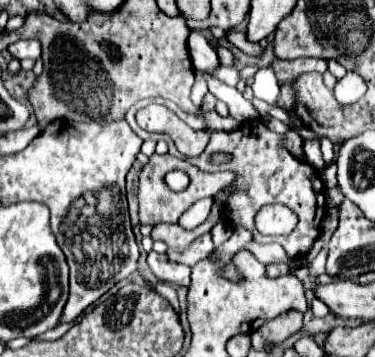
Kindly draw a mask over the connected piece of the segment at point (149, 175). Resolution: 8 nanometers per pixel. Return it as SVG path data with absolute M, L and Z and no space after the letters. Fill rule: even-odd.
M153 153L149 157L149 163L143 167L141 171L141 183L139 183L139 219L141 219L141 225L157 225L157 223L177 223L177 219L197 201L197 199L203 199L207 197L207 193L203 193L203 185L201 185L201 179L203 177L225 177L227 175L227 185L233 183L233 173L231 171L223 171L223 173L203 173L199 171L197 167L193 167L191 163L187 161L181 161L177 157L171 157L169 153L167 155L157 155ZM171 169L183 169L191 183L189 187L183 191L183 193L171 193L171 189L167 187L165 183L165 173L169 173Z

